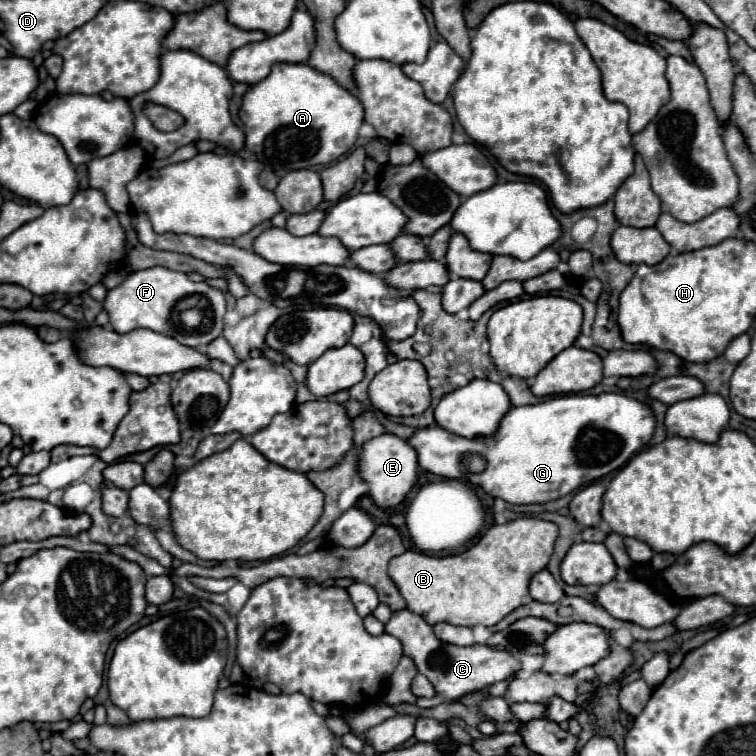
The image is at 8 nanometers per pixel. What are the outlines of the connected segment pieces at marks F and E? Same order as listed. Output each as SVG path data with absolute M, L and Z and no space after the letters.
M154 266L154 268L132 272L122 284L108 290L102 306L110 316L112 328L120 334L126 334L126 332L136 330L136 328L150 328L154 332L174 336L172 334L172 324L170 324L172 308L176 306L176 302L180 298L186 298L186 296L192 296L192 294L204 294L210 300L212 310L214 310L216 334L200 334L200 346L204 346L204 344L212 342L216 336L220 336L220 320L226 312L224 292L210 288L206 282L192 282L184 272L174 272L174 270L164 268L164 266Z
M382 434L382 436L376 436L368 442L364 442L360 446L360 454L358 454L356 462L358 462L360 480L370 486L374 504L378 504L382 508L398 506L404 500L404 496L410 492L410 488L414 486L416 476L418 476L416 452L408 446L406 440L402 440L394 434Z

